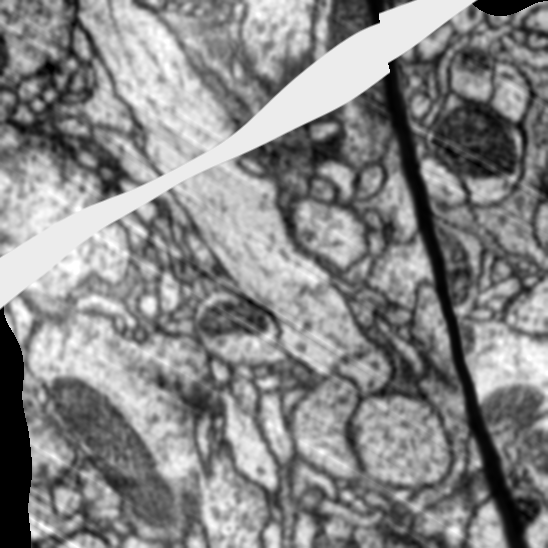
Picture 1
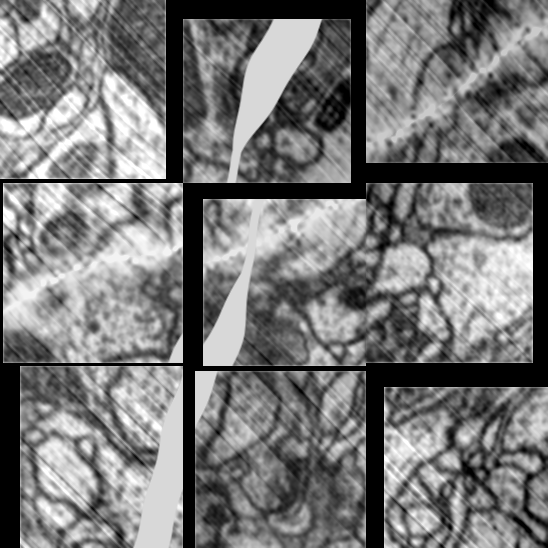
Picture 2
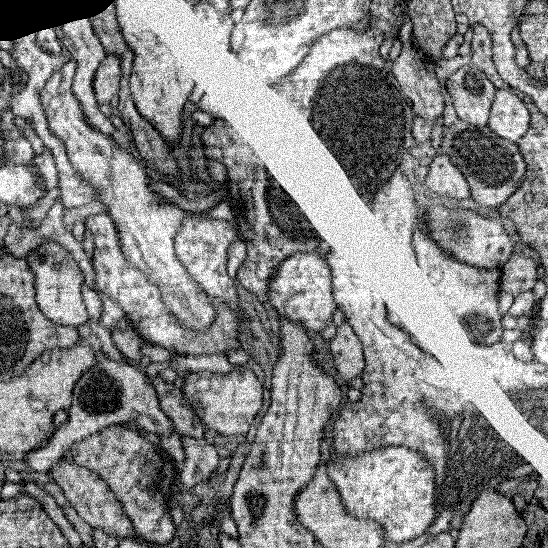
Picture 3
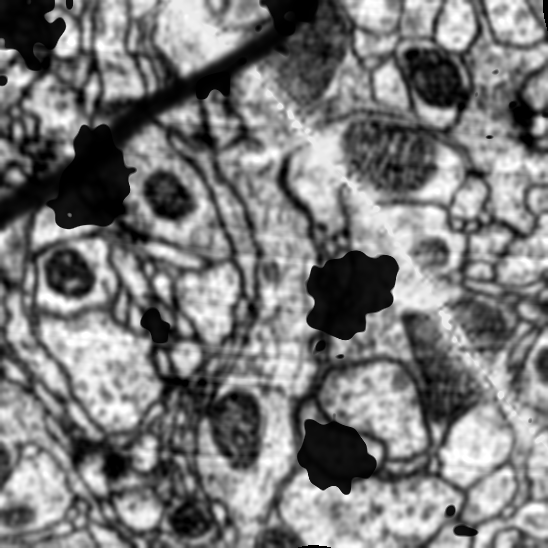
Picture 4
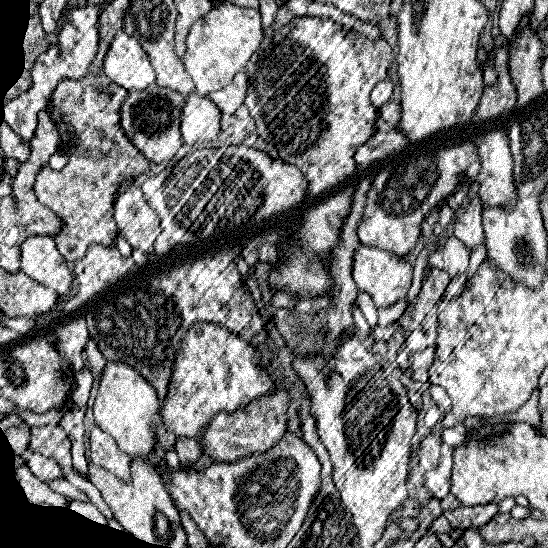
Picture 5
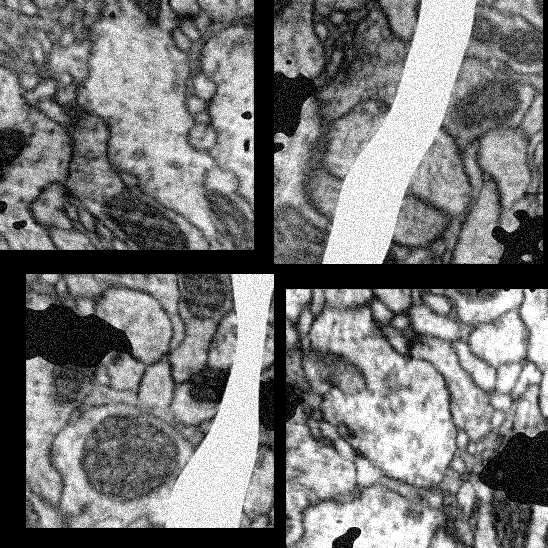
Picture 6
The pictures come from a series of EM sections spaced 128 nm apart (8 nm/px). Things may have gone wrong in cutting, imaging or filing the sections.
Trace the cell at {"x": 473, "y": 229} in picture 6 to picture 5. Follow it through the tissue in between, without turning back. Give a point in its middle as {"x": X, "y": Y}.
{"x": 142, "y": 508}

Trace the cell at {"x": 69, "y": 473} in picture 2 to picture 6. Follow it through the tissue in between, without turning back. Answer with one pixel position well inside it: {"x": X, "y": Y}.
{"x": 504, "y": 152}

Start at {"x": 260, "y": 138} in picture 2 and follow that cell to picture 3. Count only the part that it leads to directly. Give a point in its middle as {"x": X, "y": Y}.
{"x": 237, "y": 253}

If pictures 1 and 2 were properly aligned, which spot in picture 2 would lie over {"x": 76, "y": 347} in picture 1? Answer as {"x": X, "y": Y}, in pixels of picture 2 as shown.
{"x": 479, "y": 294}

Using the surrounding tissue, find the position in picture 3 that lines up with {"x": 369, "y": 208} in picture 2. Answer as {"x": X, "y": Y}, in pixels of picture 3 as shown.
{"x": 128, "y": 329}

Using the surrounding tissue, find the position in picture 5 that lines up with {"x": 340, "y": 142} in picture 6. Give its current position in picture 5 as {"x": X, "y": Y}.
{"x": 230, "y": 370}

